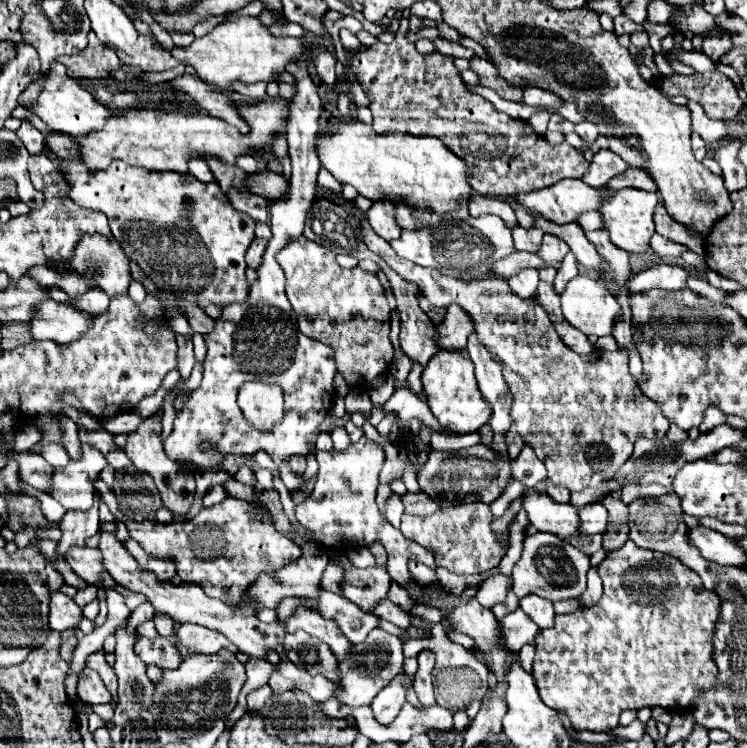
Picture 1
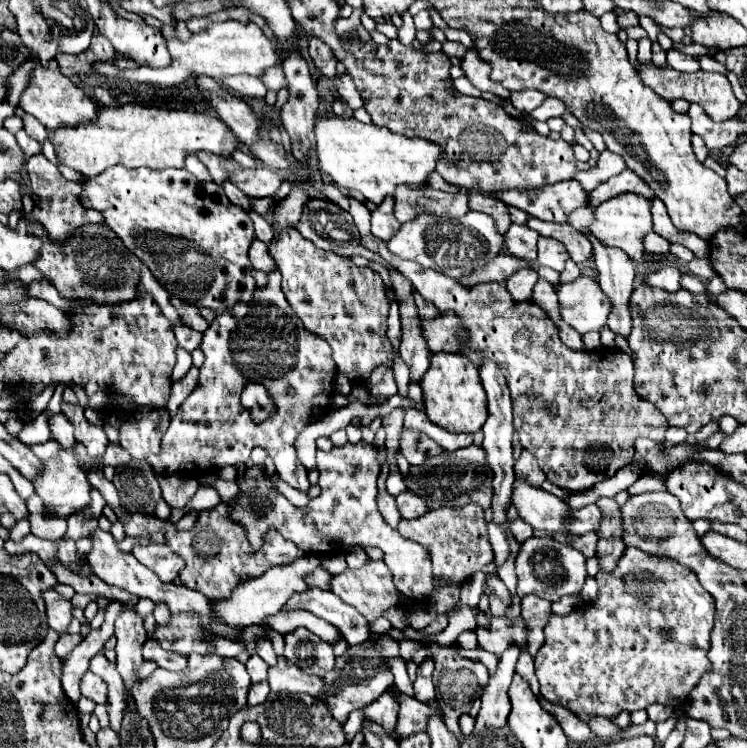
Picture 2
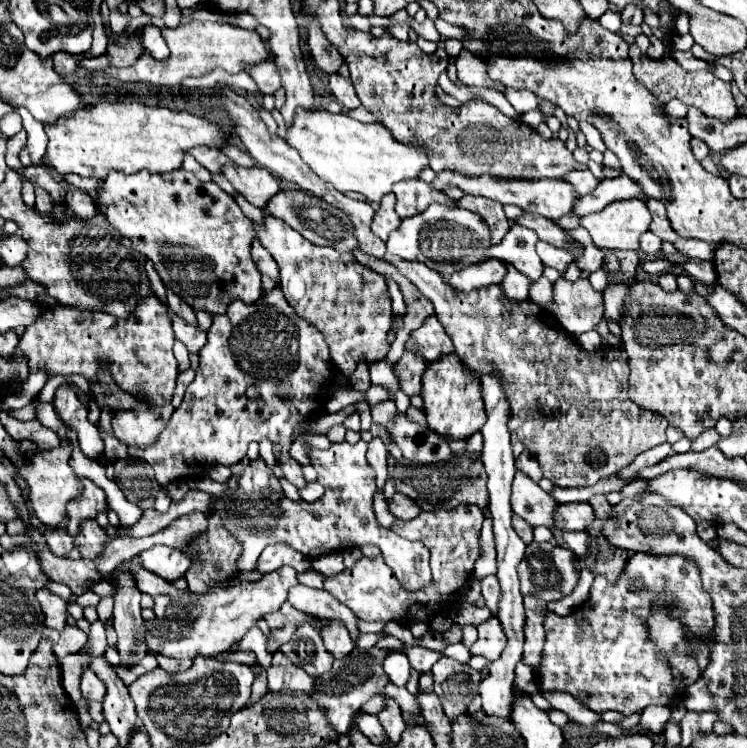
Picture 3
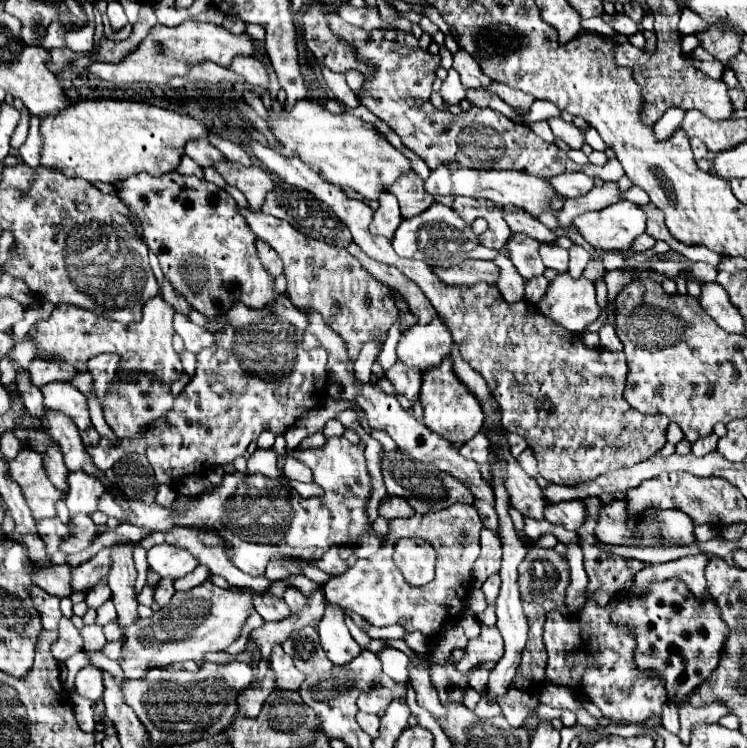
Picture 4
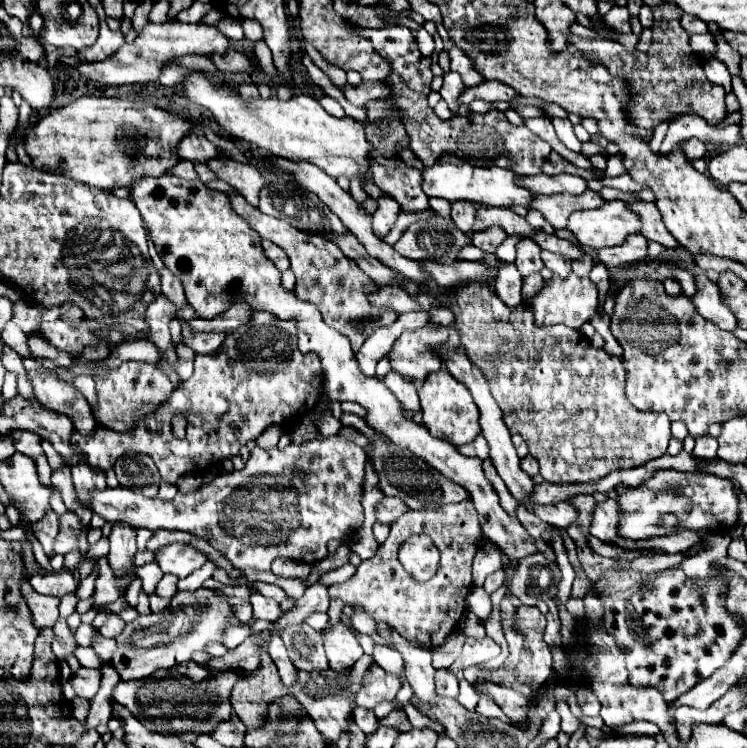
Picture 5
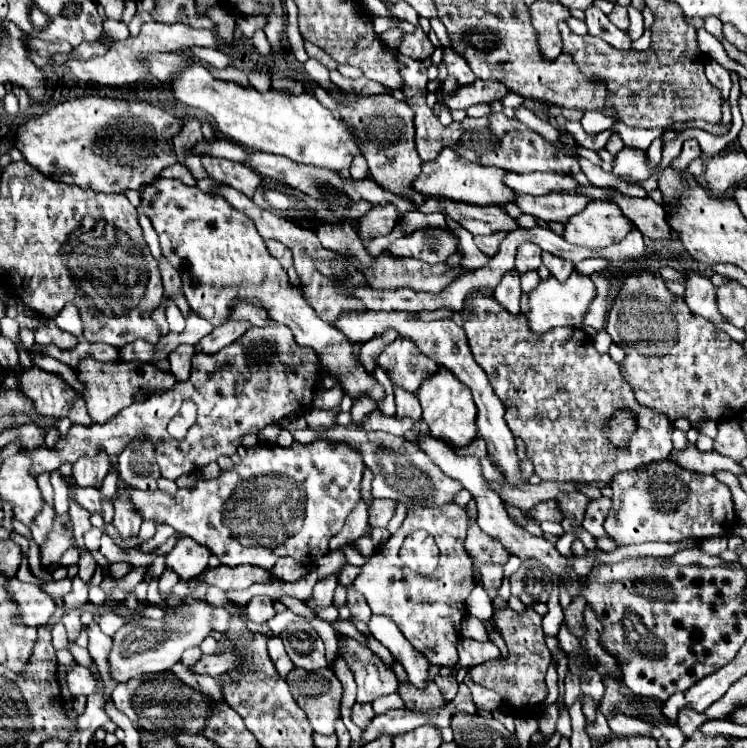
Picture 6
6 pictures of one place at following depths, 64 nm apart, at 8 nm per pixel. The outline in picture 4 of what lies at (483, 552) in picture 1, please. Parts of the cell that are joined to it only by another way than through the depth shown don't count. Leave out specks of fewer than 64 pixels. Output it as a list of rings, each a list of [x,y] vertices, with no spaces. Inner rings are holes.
[[[454,504],[450,508],[430,512],[430,514],[414,514],[406,520],[390,520],[392,540],[402,536],[414,536],[428,540],[436,550],[436,576],[430,584],[412,588],[404,582],[398,568],[392,564],[392,548],[382,548],[366,560],[356,560],[344,574],[330,578],[324,584],[326,600],[332,604],[342,606],[344,610],[352,610],[360,614],[374,626],[388,626],[388,624],[402,624],[408,632],[420,630],[428,638],[434,638],[442,626],[462,614],[466,608],[466,598],[470,594],[470,580],[472,580],[472,566],[480,554],[480,530],[482,520],[478,516],[476,506],[470,504]]]

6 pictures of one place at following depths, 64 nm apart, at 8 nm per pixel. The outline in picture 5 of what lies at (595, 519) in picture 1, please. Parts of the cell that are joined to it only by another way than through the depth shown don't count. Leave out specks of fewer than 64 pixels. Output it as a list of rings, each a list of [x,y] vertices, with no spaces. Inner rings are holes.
[[[558,502],[558,504],[548,504],[548,506],[540,506],[534,512],[540,520],[554,524],[558,528],[568,528],[570,524],[576,522],[578,518],[578,510],[570,504],[570,502]]]

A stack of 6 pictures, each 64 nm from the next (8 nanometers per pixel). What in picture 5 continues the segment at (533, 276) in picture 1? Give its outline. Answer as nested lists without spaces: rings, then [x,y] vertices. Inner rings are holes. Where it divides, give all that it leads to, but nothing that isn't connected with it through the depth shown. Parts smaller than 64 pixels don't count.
[[[488,254],[482,262],[494,264],[498,268],[498,278],[496,278],[494,290],[504,300],[504,304],[508,304],[510,308],[520,304],[522,302],[522,276],[516,270],[516,266],[510,262],[498,260],[494,254]]]

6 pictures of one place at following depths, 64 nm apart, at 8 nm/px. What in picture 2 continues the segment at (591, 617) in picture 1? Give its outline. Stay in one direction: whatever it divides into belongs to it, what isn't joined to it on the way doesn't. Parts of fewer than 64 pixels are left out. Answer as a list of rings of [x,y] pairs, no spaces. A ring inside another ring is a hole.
[[[632,546],[624,550],[614,570],[600,570],[596,580],[600,586],[596,602],[578,606],[568,616],[552,614],[552,620],[544,628],[546,640],[534,658],[540,696],[550,704],[568,708],[584,724],[596,716],[612,720],[622,710],[634,712],[654,702],[682,708],[692,688],[712,670],[708,648],[716,614],[714,598],[702,588],[696,574],[684,570],[676,560],[652,556]]]

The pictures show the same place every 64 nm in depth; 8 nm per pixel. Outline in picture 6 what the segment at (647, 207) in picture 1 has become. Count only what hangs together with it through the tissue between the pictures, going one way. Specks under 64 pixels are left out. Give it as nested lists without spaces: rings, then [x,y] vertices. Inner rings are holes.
[[[594,200],[580,214],[570,216],[564,226],[564,238],[570,244],[600,250],[618,244],[632,228],[634,224],[622,214],[618,204]]]

